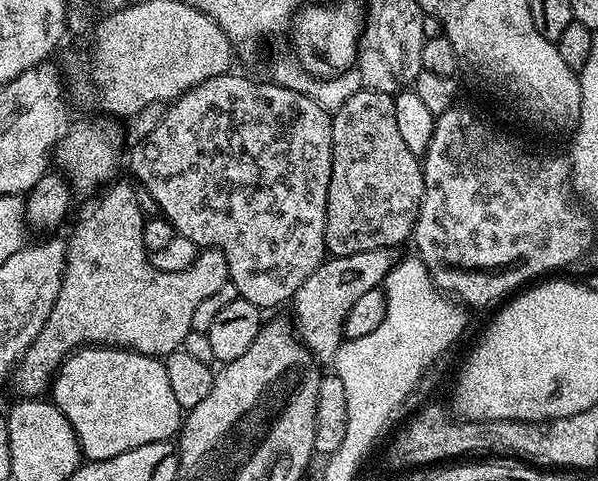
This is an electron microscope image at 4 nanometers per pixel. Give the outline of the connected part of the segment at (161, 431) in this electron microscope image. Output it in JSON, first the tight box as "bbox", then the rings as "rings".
{"bbox":[51,347,183,461],"rings":[[[124,347],[74,349],[51,382],[51,400],[71,423],[85,461],[111,459],[147,443],[176,438],[183,424],[183,410],[171,392],[164,360]]]}

